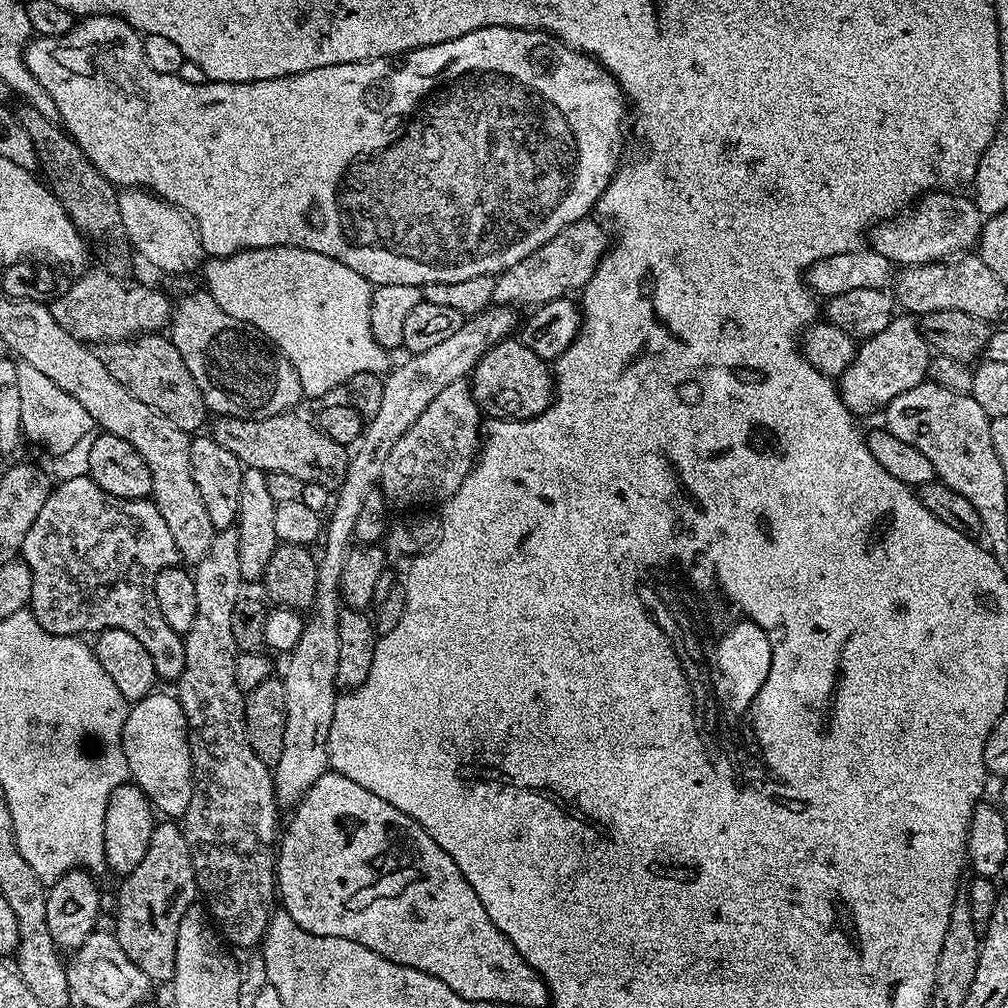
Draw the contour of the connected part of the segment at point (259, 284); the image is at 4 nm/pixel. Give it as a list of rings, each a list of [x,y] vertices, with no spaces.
[[[274,246],[248,248],[245,252],[235,252],[233,256],[209,259],[203,265],[203,272],[204,280],[208,283],[205,284],[206,290],[214,302],[218,302],[218,306],[222,306],[230,318],[238,318],[256,329],[292,363],[305,397],[324,396],[334,391],[339,384],[340,387],[347,385],[354,374],[380,374],[389,367],[389,353],[378,346],[374,334],[370,334],[370,298],[374,286],[362,278],[358,270],[350,270],[350,266],[342,266],[342,262],[326,258],[326,254],[318,254],[318,250]]]

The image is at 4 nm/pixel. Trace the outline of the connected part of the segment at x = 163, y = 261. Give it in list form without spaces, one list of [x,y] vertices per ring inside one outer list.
[[[126,188],[120,192],[118,210],[122,214],[122,228],[129,245],[135,251],[137,248],[141,258],[153,264],[160,274],[192,274],[201,267],[206,253],[200,243],[200,234],[193,221],[179,208],[145,189]]]

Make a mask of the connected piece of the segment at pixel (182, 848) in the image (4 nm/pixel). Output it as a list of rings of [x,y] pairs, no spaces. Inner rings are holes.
[[[160,822],[155,825],[145,857],[132,873],[119,881],[120,893],[116,896],[116,927],[114,927],[116,938],[130,961],[134,962],[152,982],[172,980],[175,974],[178,926],[181,925],[183,914],[194,904],[198,896],[196,871],[192,865],[192,851],[184,837],[183,827],[176,822],[164,823],[168,824]]]

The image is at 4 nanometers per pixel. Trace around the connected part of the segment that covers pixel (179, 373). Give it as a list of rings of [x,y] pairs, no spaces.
[[[141,334],[126,340],[110,340],[101,343],[95,354],[114,374],[114,378],[134,398],[146,402],[146,406],[157,408],[174,426],[178,426],[189,434],[195,433],[209,419],[208,407],[204,405],[202,390],[198,390],[198,382],[194,382],[194,374],[186,370],[186,362],[182,362],[182,354],[173,346],[171,339],[164,334]]]

